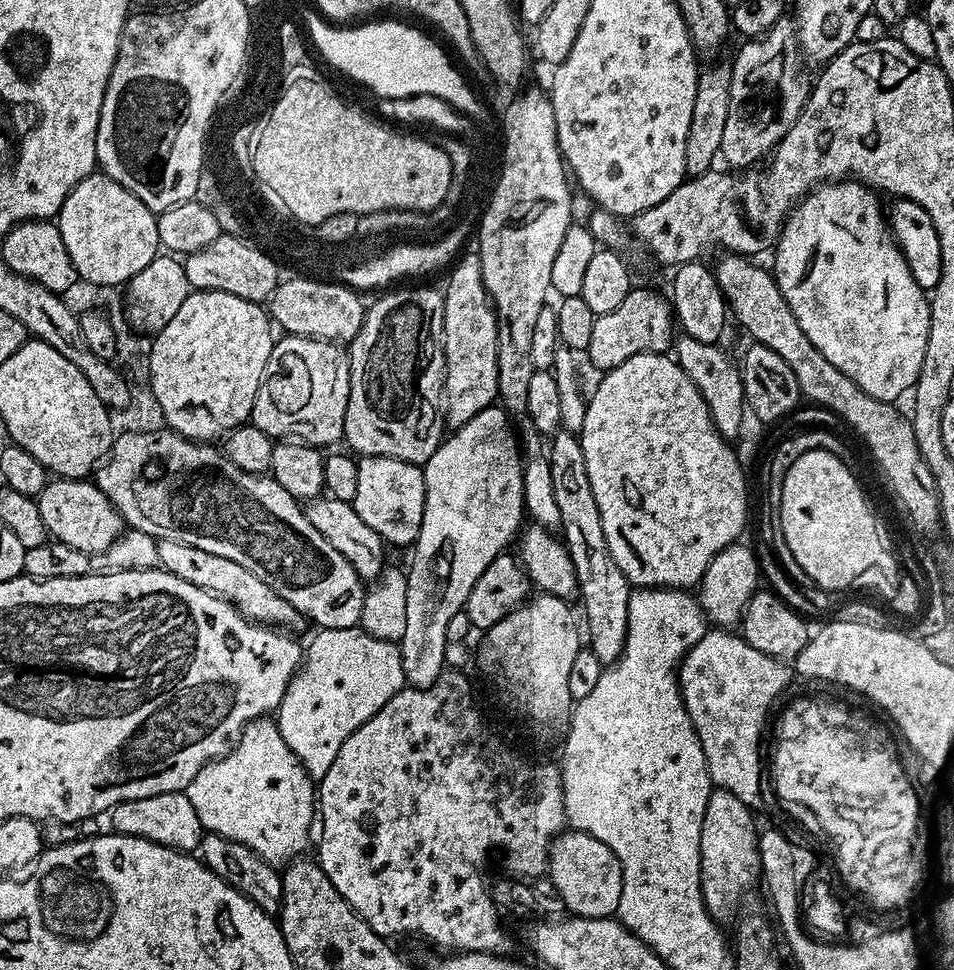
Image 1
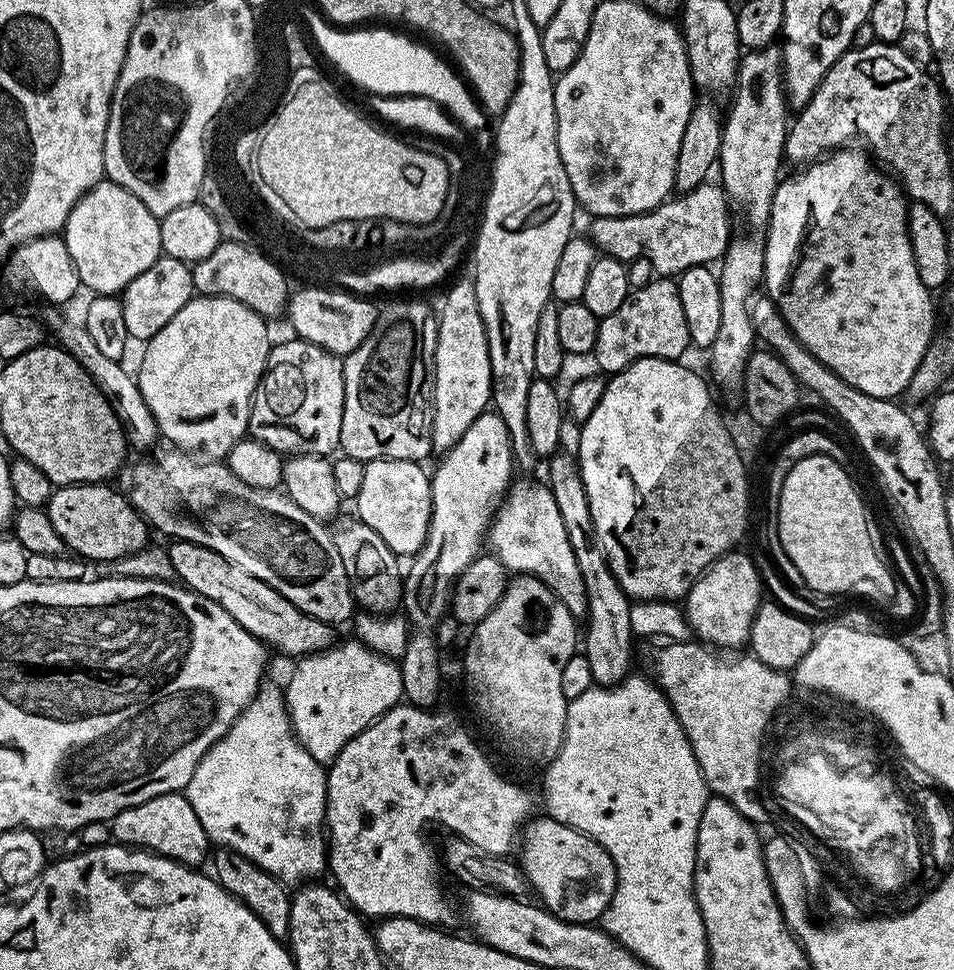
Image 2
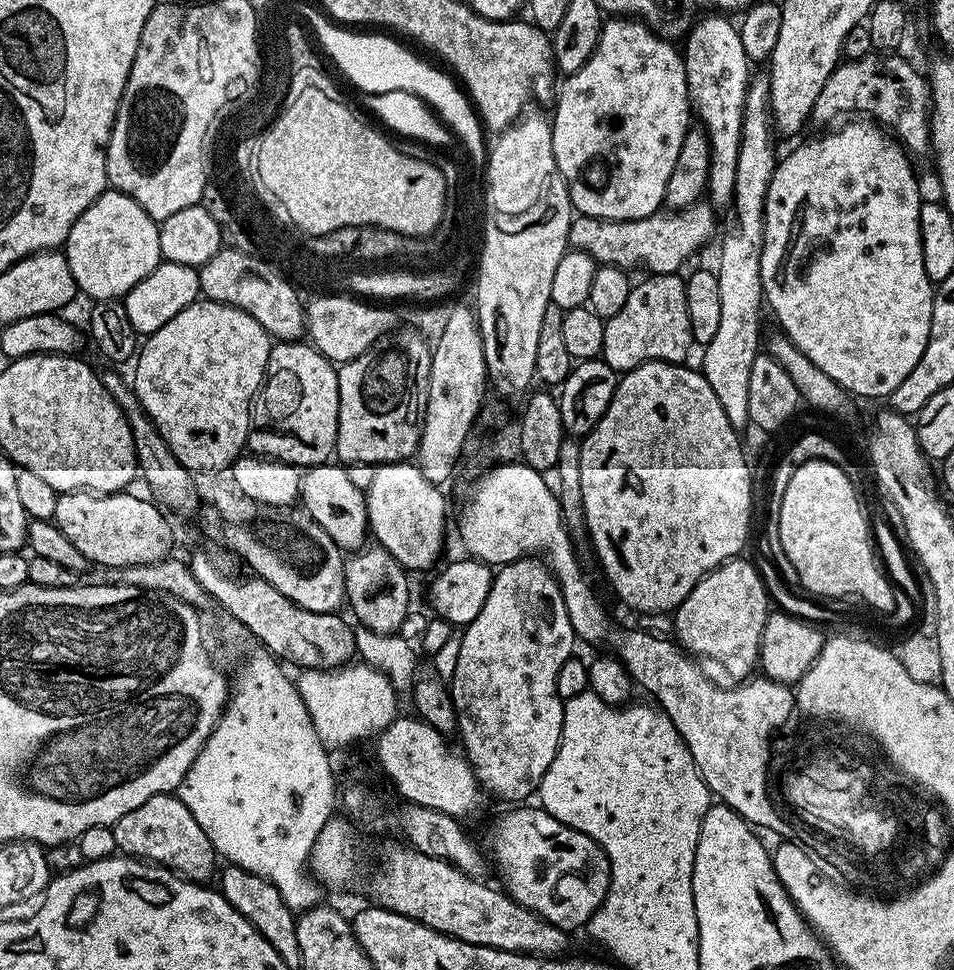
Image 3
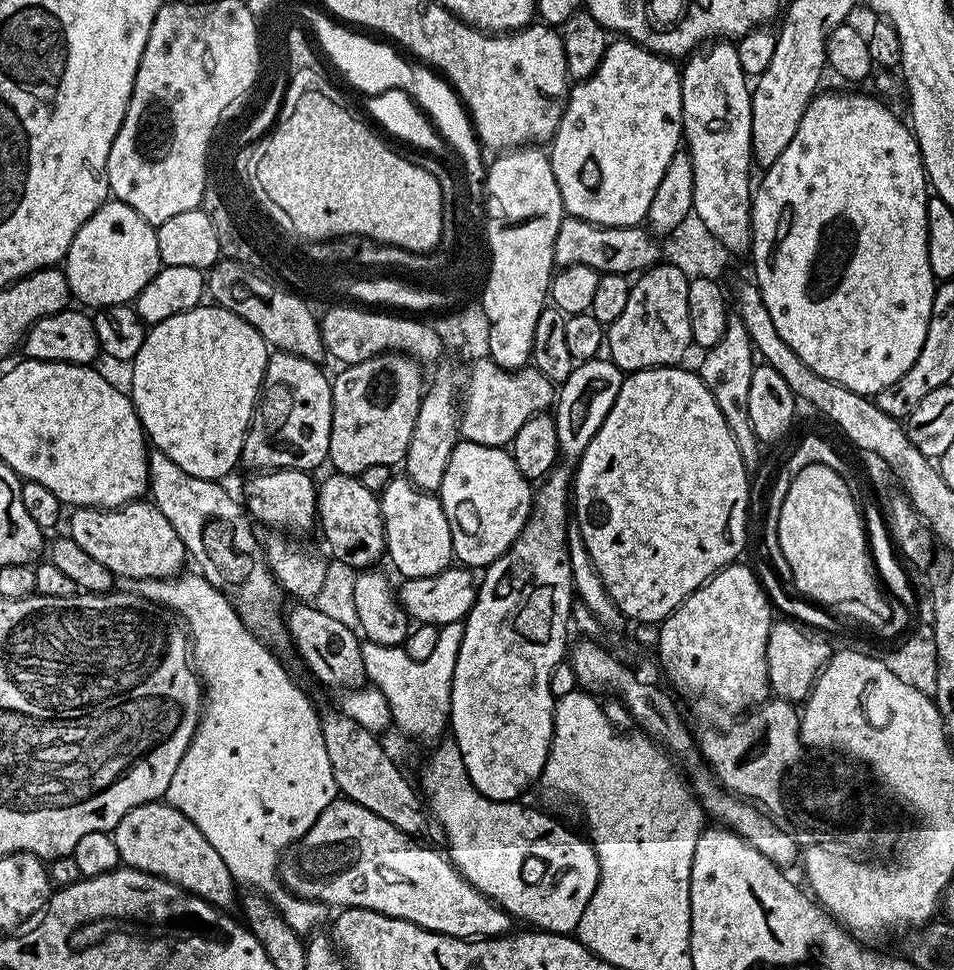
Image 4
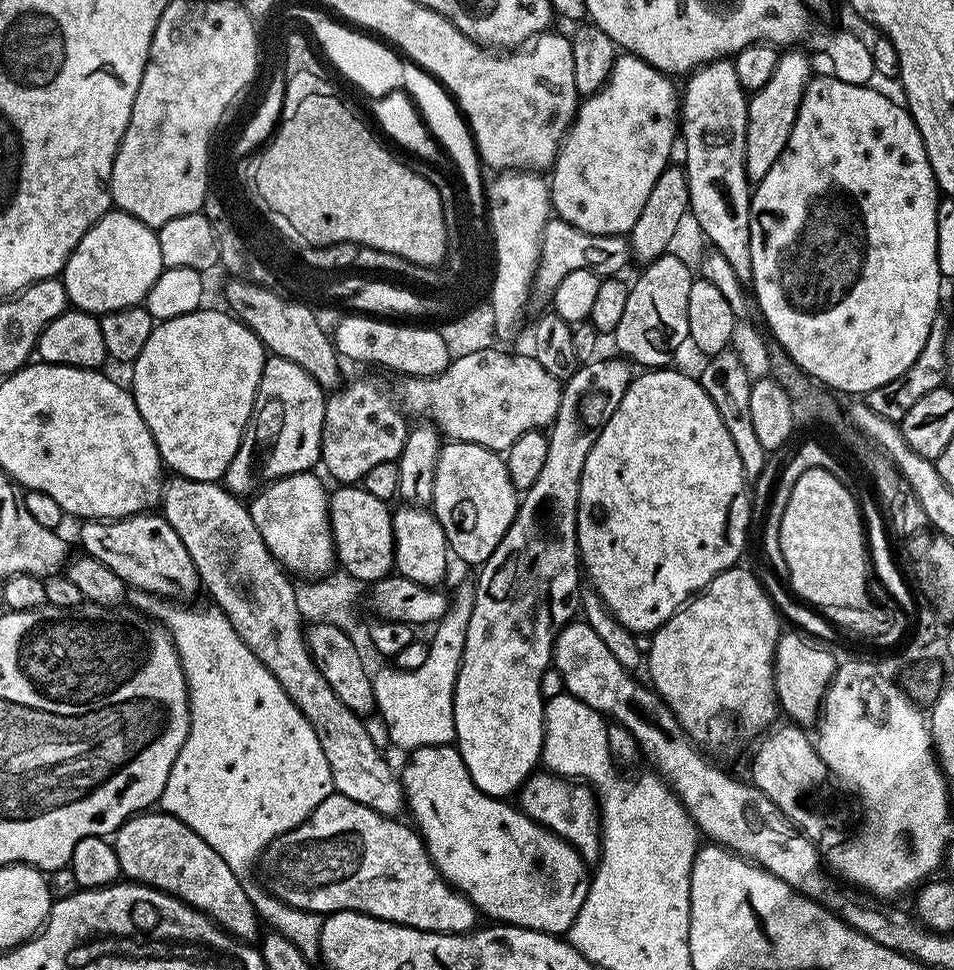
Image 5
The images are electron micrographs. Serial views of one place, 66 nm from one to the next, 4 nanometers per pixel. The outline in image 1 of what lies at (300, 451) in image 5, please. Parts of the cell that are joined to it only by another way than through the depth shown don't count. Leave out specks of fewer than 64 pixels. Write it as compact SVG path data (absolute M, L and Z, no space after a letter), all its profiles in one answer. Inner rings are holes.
M281 335L272 345L272 353L266 362L258 394L254 398L250 422L258 430L273 438L291 438L313 446L325 446L338 441L344 434L346 406L350 398L350 366L348 352L339 343L315 340L309 336Z

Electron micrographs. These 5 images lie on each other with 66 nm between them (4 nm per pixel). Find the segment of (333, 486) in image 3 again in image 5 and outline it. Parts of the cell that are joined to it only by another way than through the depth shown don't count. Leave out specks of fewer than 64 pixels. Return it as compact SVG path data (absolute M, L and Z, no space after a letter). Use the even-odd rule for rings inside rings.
M340 486L337 489L328 497L328 517L339 567L361 582L383 580L393 571L396 562L393 509L389 501L379 500L362 486Z

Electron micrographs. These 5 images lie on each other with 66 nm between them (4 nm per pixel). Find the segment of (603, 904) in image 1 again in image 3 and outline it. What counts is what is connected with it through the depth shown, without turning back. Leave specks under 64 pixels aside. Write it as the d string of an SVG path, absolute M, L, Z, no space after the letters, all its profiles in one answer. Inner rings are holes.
M516 806L513 812L500 816L488 832L488 848L491 863L500 871L504 879L503 887L508 895L531 912L536 912L546 922L558 926L563 932L575 933L576 924L587 925L589 918L596 913L598 906L608 893L610 886L610 866L606 854L589 836L558 822L549 812L539 806Z

